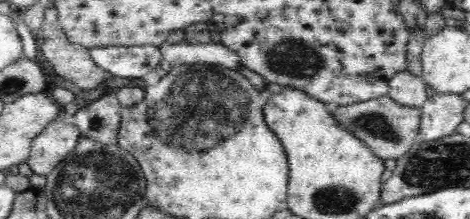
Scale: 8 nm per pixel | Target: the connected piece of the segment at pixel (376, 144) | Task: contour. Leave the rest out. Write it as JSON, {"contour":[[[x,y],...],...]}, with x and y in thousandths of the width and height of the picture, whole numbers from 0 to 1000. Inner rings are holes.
{"contour":[[[826,429],[766,470],[721,479],[721,493],[702,521],[709,521],[717,575],[730,580],[745,612],[760,621],[815,731],[857,712],[891,639],[894,498],[849,475]]]}

